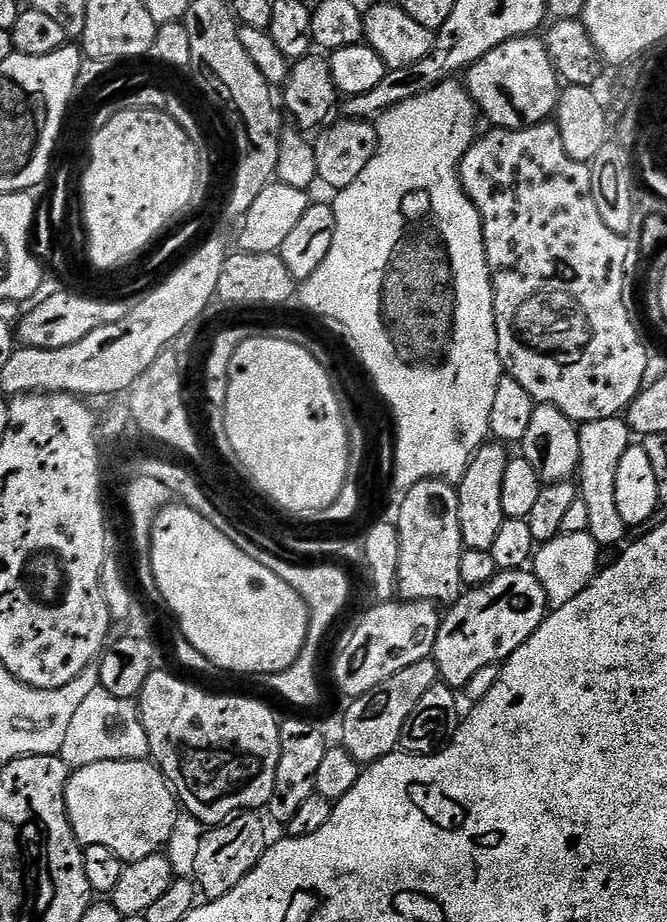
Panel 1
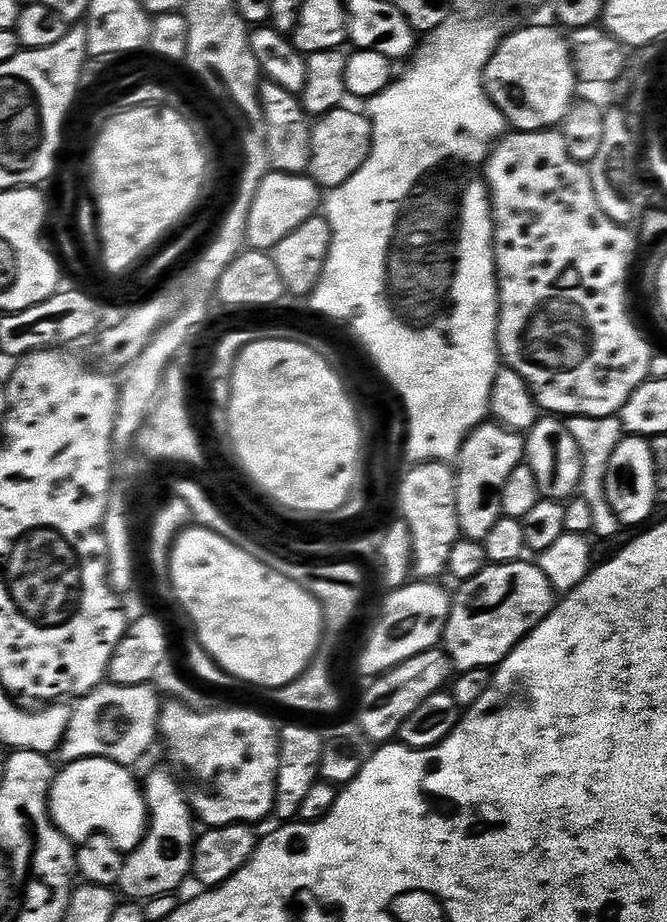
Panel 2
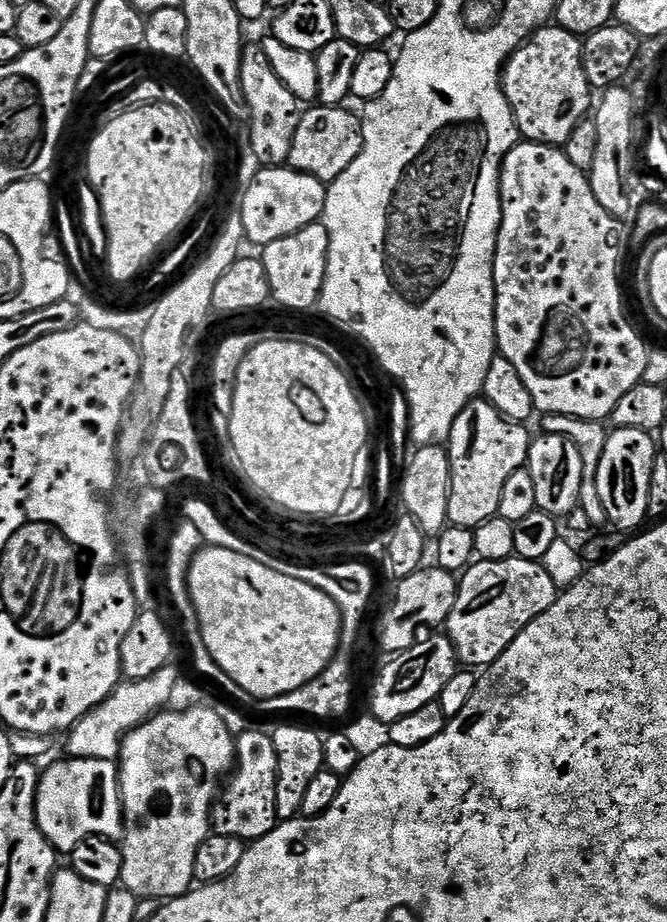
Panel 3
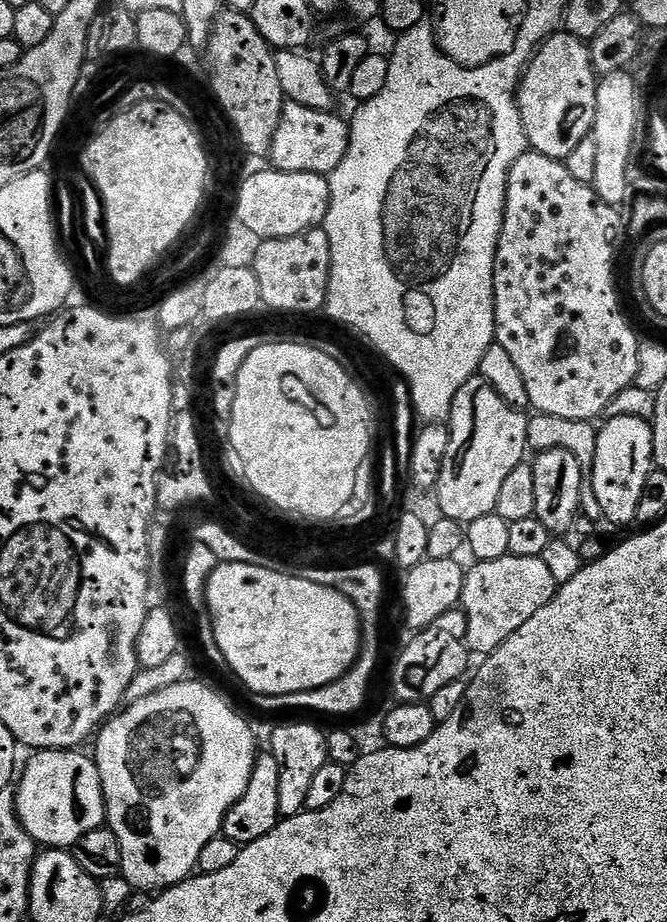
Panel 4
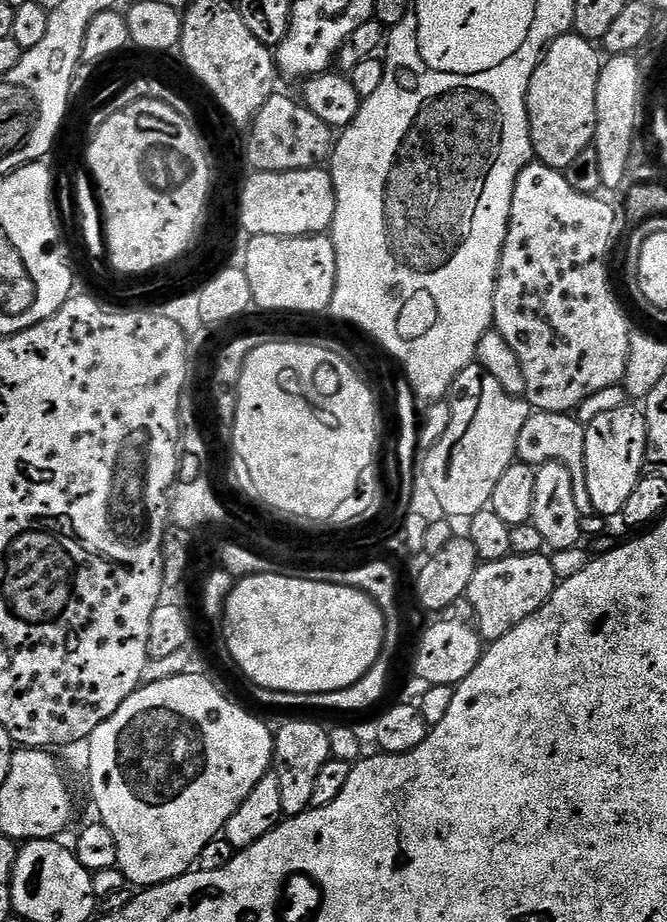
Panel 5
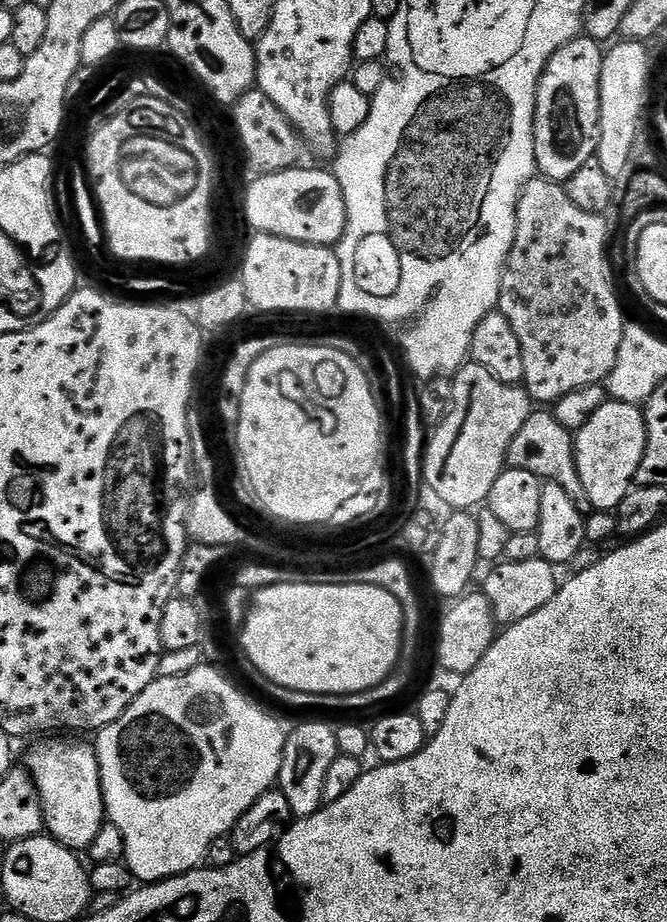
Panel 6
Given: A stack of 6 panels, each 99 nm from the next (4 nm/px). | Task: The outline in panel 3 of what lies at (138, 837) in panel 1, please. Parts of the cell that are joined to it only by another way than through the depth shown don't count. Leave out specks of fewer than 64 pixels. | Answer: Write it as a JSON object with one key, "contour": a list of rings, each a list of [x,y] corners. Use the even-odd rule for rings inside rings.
{"contour":[[[63,758],[40,773],[36,795],[36,821],[42,834],[52,843],[57,853],[70,854],[78,842],[87,836],[106,836],[117,842],[124,838],[124,804],[120,800],[120,774],[110,760],[74,760]]]}

